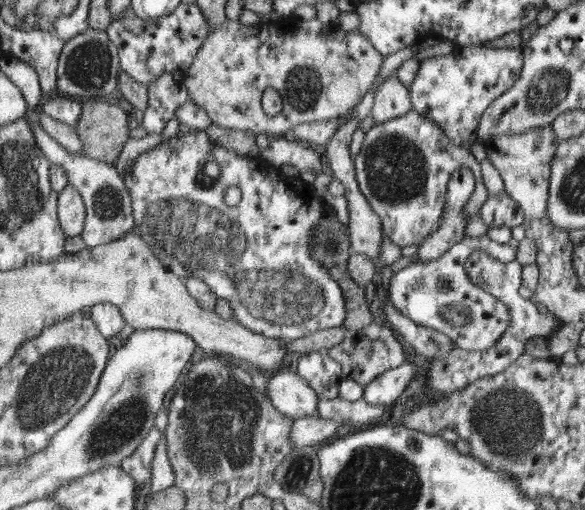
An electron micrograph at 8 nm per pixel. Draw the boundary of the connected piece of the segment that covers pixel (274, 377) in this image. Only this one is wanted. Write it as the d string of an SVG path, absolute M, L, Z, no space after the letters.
M292 363L269 375L268 398L280 414L292 419L318 416L316 391L297 374Z

